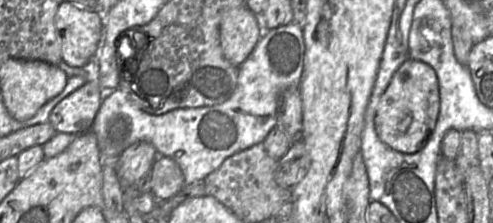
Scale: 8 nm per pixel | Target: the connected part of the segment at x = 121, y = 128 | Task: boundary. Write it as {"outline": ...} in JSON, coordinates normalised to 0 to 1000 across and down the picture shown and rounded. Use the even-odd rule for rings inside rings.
{"outline":[[[594,99],[590,108],[574,112],[558,130],[540,135],[533,148],[529,175],[525,179],[523,197],[519,202],[511,238],[485,296],[483,372],[479,404],[475,408],[473,426],[450,466],[432,471],[432,475],[396,480],[396,484],[361,484],[341,498],[327,516],[310,516],[286,493],[264,439],[262,417],[258,417],[258,408],[252,408],[245,395],[237,395],[231,408],[213,408],[215,422],[207,444],[203,484],[185,565],[185,583],[193,596],[197,614],[197,641],[205,700],[205,735],[207,735],[207,709],[237,713],[239,700],[252,673],[256,673],[264,650],[280,632],[296,632],[306,641],[314,659],[318,686],[325,700],[339,700],[351,713],[363,740],[373,785],[373,834],[379,834],[398,812],[414,812],[414,798],[420,785],[424,785],[428,771],[436,767],[444,744],[448,744],[452,722],[465,700],[481,682],[487,682],[491,673],[497,673],[517,646],[533,637],[544,596],[548,592],[548,583],[562,561],[562,471],[564,471],[566,426],[572,408],[588,390],[609,386],[609,363],[613,350],[613,323],[617,300],[617,247],[619,247],[619,193],[617,193],[615,130],[611,112]]]}

